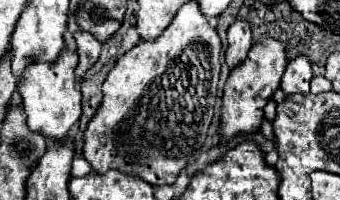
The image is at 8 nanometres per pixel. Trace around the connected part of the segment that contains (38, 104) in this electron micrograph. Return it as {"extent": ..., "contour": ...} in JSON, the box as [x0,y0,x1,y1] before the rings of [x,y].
{"extent":[20,47,82,143],"contour":[[[66,47],[62,51],[62,57],[58,57],[58,61],[54,61],[52,65],[34,63],[22,75],[20,95],[24,99],[22,109],[28,115],[26,123],[30,131],[44,135],[50,143],[68,143],[68,131],[76,125],[76,121],[82,115],[82,109],[80,109],[82,95],[76,89],[76,77],[74,77],[76,61],[78,61],[76,51]]]}

